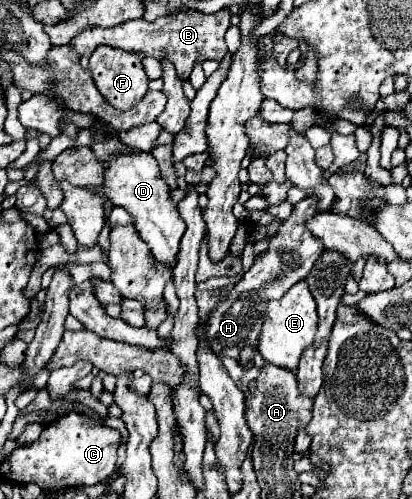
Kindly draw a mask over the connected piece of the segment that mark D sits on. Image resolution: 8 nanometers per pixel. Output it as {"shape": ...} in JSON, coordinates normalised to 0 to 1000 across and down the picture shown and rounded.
{"shape":[[[221,257],[221,265],[260,273],[255,285],[235,285],[235,289],[221,293],[226,305],[231,305],[231,313],[240,313],[245,321],[260,325],[255,369],[250,369],[255,393],[279,413],[299,413],[323,433],[328,457],[342,469],[342,477],[362,489],[371,513],[391,529],[405,529],[410,537],[420,537],[425,525],[430,525],[434,485],[439,485],[439,477],[449,469],[449,445],[439,441],[439,433],[430,425],[430,405],[415,401],[415,377],[410,377],[410,369],[386,353],[381,321],[362,305],[274,309],[274,305],[303,297],[303,289],[294,289],[289,281],[279,281],[265,269],[260,257]]]}

